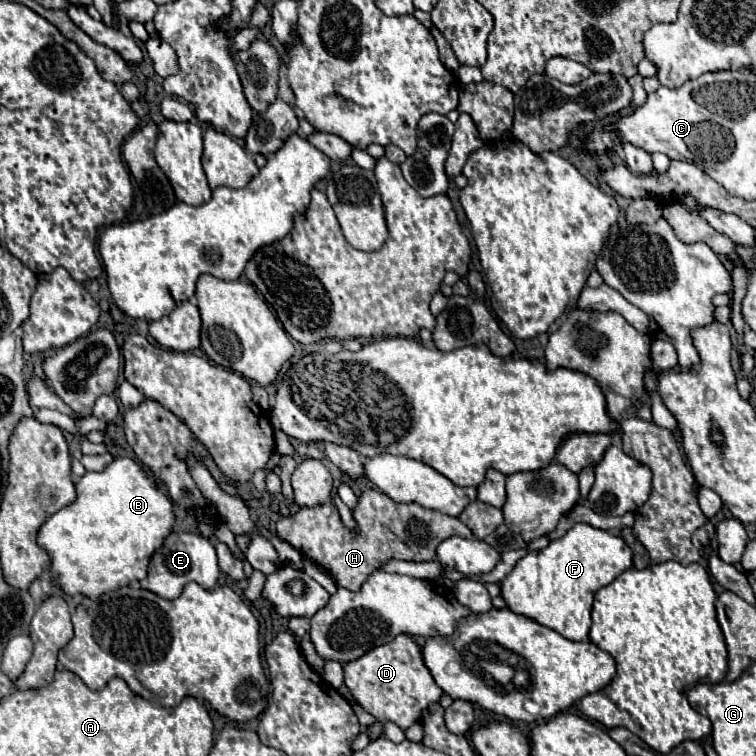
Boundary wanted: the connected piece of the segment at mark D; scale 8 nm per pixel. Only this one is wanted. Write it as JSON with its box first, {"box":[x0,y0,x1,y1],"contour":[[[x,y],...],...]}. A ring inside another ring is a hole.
{"box":[345,635,445,739],"contour":[[[397,635],[391,643],[379,645],[367,651],[363,657],[345,663],[345,685],[357,699],[357,703],[375,715],[377,723],[369,727],[371,739],[377,739],[383,733],[383,723],[393,721],[401,729],[409,729],[419,717],[421,711],[445,695],[441,687],[437,687],[431,671],[425,667],[421,659],[421,647],[409,635]]]}

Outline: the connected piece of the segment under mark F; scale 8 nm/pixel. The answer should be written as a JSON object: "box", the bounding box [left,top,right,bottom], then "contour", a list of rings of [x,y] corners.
{"box":[501,523,633,641],"contour":[[[579,523],[545,549],[519,559],[515,569],[501,581],[501,595],[515,613],[527,615],[571,641],[587,641],[595,591],[613,583],[629,567],[633,567],[633,553],[623,537]]]}

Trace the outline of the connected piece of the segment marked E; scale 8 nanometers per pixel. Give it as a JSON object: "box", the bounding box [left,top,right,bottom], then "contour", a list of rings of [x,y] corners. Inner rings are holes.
{"box":[141,533,221,599],"contour":[[[171,533],[165,539],[163,547],[159,551],[155,551],[155,555],[151,557],[149,573],[141,581],[141,587],[147,589],[147,591],[153,591],[155,595],[159,595],[163,599],[175,599],[177,595],[181,595],[181,589],[189,581],[199,583],[207,591],[213,589],[217,585],[219,573],[221,571],[219,571],[219,565],[217,565],[215,547],[211,545],[209,539],[205,539],[197,533]]]}

